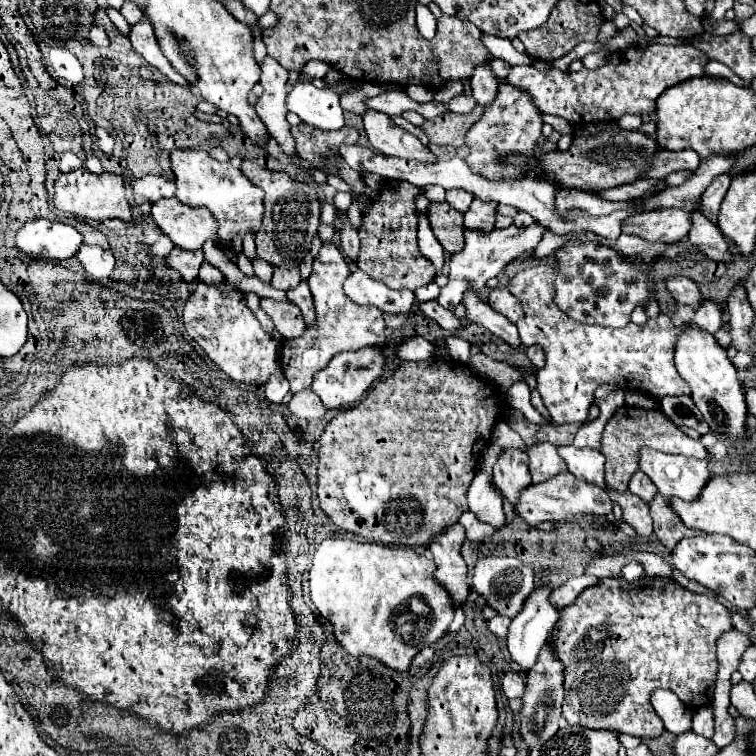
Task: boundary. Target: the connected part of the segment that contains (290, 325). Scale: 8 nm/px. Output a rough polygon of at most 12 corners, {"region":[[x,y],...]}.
{"region":[[261,298],[261,308],[283,338],[305,328],[303,316],[289,300]]}

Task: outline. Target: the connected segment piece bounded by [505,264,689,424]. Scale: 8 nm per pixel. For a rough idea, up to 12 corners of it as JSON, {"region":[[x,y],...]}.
{"region":[[557,268],[505,288],[521,300],[523,346],[545,366],[555,424],[587,422],[595,388],[689,394],[667,314],[625,328],[571,320]]}

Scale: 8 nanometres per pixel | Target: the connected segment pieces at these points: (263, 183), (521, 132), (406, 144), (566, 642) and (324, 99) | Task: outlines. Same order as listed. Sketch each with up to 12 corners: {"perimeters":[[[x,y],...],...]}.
{"perimeters":[[[243,160],[265,192],[257,254],[281,268],[309,252],[319,184]],[[507,80],[465,136],[467,166],[523,180],[543,114]],[[367,110],[363,122],[379,154],[435,162],[421,140],[391,116]],[[601,578],[559,610],[563,716],[661,736],[713,702],[717,600]],[[297,82],[287,110],[315,128],[345,126],[339,96]]]}

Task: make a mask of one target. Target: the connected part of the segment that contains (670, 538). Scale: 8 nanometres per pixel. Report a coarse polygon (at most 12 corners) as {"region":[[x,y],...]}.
{"region":[[663,496],[651,502],[653,528],[673,554],[677,542],[699,532],[687,528]]}

